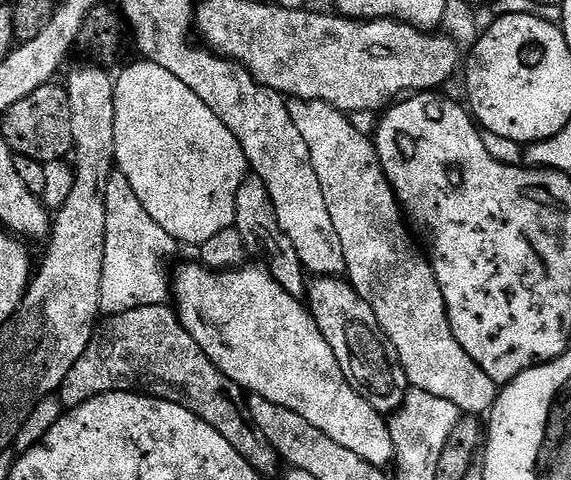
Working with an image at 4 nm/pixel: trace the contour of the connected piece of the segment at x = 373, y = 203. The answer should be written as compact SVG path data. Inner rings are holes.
M292 99L288 103L288 111L309 149L314 173L318 173L318 181L326 197L326 209L330 213L330 221L334 221L336 241L344 258L347 282L374 309L374 317L378 317L378 325L394 352L399 370L400 367L404 370L405 377L412 382L411 386L415 390L450 401L465 416L483 416L491 412L493 403L498 399L498 385L490 381L486 373L482 373L480 366L452 336L442 289L432 272L429 256L416 248L408 232L409 224L402 218L402 208L382 169L375 142L369 136L358 133L350 125L345 112L317 99Z

